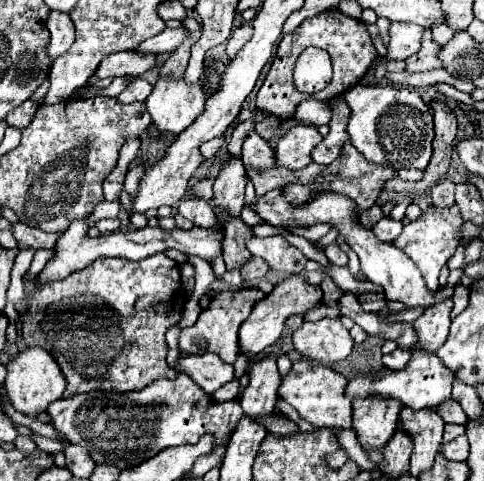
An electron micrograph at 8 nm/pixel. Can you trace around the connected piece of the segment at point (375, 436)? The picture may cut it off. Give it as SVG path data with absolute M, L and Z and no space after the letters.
M377 396L353 402L353 428L365 452L381 450L391 440L397 432L399 408L397 400L377 400Z

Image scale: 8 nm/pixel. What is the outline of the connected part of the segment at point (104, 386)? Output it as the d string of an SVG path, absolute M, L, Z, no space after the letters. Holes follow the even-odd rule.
M157 254L157 256L149 256L145 260L127 260L127 258L97 258L91 266L83 268L83 270L77 270L73 274L69 274L67 278L63 280L55 280L55 282L49 282L49 284L43 284L41 288L37 288L37 292L33 292L33 296L27 296L27 278L23 278L23 284L25 284L25 298L15 302L15 310L19 312L19 320L21 320L21 334L23 334L23 340L27 346L41 346L45 348L55 360L57 364L61 366L63 374L65 374L65 380L67 380L67 388L63 392L63 398L69 398L73 394L81 394L81 392L91 392L91 390L103 390L103 392L129 392L129 390L141 390L143 386L149 386L153 380L157 378L173 378L175 372L173 368L167 364L165 356L167 356L167 342L165 342L165 332L179 322L181 314L179 314L179 308L173 308L173 306L167 306L167 314L163 310L157 308L157 298L183 298L185 296L185 290L181 288L181 274L179 274L179 264L173 262L171 258L167 258L165 254ZM91 298L97 298L95 306L91 306Z

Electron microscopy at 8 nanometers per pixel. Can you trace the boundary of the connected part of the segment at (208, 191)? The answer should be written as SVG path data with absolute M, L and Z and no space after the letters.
M211 178L199 180L197 186L195 186L195 194L197 194L197 198L203 198L203 200L211 202L213 200L213 180Z

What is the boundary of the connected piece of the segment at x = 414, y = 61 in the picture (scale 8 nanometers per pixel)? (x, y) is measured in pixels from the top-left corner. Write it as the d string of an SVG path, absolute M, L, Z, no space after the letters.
M425 30L421 40L421 50L407 60L407 72L427 72L433 68L441 68L443 62L439 60L441 46L433 40L431 30Z

